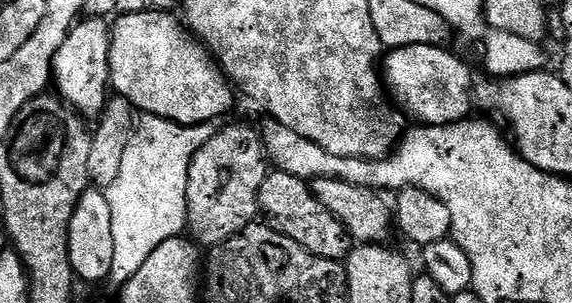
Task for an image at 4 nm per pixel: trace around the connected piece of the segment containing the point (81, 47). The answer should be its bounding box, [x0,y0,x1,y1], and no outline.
[53,17,111,117]

